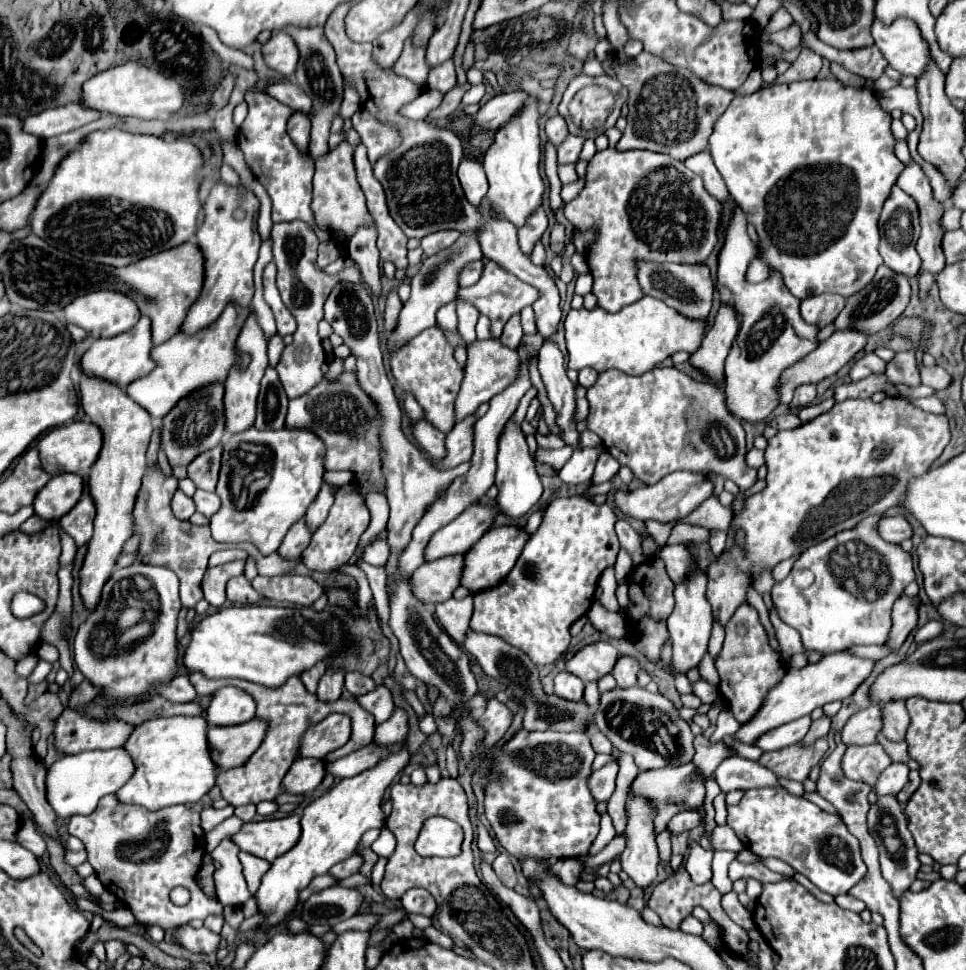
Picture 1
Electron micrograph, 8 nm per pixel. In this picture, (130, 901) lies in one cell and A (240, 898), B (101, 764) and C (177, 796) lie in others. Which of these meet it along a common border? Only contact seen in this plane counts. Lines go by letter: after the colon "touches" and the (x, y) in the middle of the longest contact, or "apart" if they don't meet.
A: touches (219, 901)
B: touches (94, 808)
C: touches (147, 809)

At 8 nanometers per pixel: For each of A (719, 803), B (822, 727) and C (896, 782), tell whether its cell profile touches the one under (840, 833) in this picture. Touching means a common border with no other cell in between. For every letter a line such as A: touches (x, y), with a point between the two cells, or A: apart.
A: touches (727, 814)
B: apart
C: apart

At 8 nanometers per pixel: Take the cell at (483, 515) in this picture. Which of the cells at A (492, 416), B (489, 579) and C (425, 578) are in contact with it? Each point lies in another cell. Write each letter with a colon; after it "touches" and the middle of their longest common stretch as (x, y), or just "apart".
A: touches (444, 526)
B: touches (477, 540)
C: touches (444, 557)

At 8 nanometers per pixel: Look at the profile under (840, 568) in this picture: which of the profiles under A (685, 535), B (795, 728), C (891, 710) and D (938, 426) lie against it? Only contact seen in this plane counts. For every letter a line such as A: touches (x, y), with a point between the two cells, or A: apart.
A: apart
B: apart
C: apart
D: touches (838, 532)

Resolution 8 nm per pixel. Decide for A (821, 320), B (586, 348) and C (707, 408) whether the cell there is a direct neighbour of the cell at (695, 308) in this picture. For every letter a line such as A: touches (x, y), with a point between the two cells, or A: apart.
A: apart
B: touches (675, 309)
C: apart

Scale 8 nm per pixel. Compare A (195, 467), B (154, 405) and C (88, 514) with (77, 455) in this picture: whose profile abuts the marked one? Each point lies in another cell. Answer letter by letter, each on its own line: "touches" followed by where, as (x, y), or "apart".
A: apart
B: apart
C: apart

